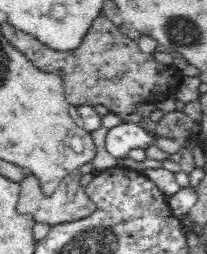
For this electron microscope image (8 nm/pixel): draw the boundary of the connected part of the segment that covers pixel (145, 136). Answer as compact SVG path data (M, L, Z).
M121 123L110 128L105 137L106 150L117 161L127 159L129 150L146 149L155 142L155 135L137 123Z

